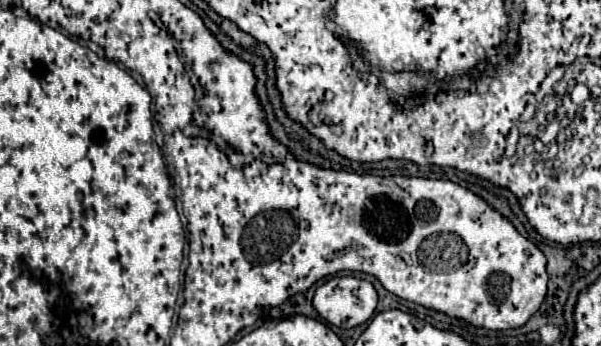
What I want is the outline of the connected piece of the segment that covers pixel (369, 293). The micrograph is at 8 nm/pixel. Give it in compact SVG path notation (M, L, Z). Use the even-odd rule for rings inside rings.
M334 277L314 291L312 305L322 319L352 329L366 323L378 305L378 293L372 283L356 277Z

